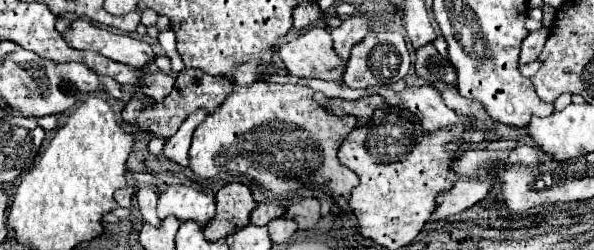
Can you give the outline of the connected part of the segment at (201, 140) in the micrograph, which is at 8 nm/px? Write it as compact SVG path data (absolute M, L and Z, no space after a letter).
M266 80L250 86L234 84L224 106L214 110L214 120L204 120L192 138L190 168L200 178L220 172L242 172L258 184L286 196L302 186L322 184L334 194L348 196L358 184L356 174L338 162L338 148L358 126L354 116L336 116L312 100L312 90L300 84L272 84Z

